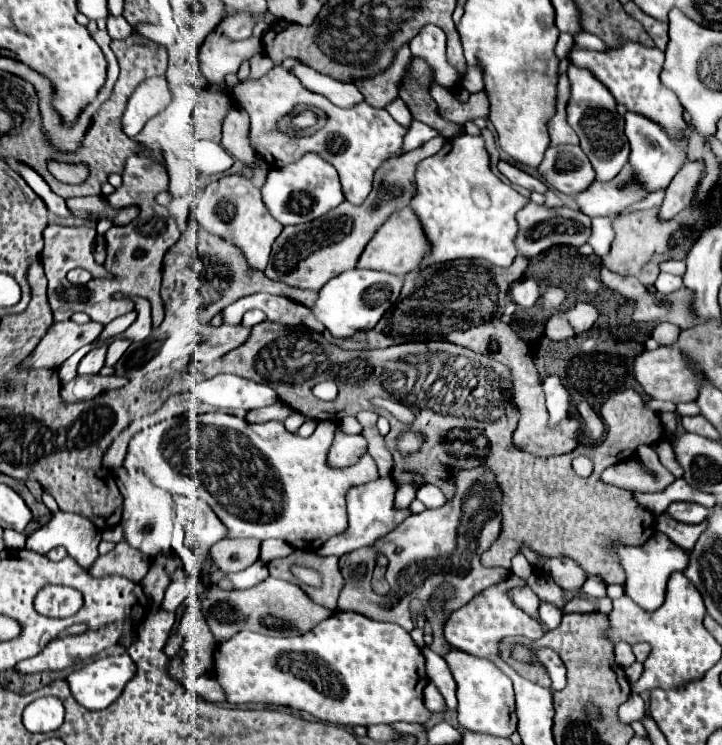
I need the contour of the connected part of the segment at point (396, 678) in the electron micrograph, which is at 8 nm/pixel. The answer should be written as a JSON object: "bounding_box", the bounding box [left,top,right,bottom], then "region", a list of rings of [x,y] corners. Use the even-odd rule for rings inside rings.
{"bounding_box":[215,612,431,726],"region":[[[333,612],[327,620],[323,620],[321,624],[317,624],[313,630],[309,630],[303,636],[291,636],[291,638],[271,638],[271,636],[263,636],[257,632],[237,632],[233,638],[229,638],[227,642],[217,646],[215,652],[215,672],[219,678],[219,684],[223,686],[225,694],[227,694],[227,702],[231,704],[247,704],[247,702],[255,702],[255,704],[277,704],[277,706],[291,706],[295,710],[303,710],[313,714],[315,718],[323,720],[323,722],[331,722],[331,724],[341,724],[341,726],[371,726],[371,724],[393,724],[393,722],[427,722],[431,712],[425,708],[423,704],[423,688],[427,686],[429,678],[425,674],[425,658],[419,650],[419,646],[413,642],[413,638],[399,628],[397,624],[387,624],[387,622],[375,622],[363,614],[357,612]]]}

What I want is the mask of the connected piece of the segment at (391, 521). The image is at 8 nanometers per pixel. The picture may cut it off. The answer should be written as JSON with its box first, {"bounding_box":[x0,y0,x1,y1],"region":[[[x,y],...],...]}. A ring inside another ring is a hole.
{"bounding_box":[319,476,411,556],"region":[[[391,476],[385,478],[377,478],[373,482],[367,482],[363,486],[355,486],[347,492],[347,512],[349,512],[349,524],[345,528],[345,532],[341,532],[339,536],[333,536],[331,540],[327,540],[327,544],[323,544],[323,548],[319,550],[321,556],[343,556],[347,552],[353,552],[357,548],[369,546],[373,544],[379,536],[385,536],[387,532],[391,532],[397,524],[401,524],[407,516],[411,516],[409,508],[395,508],[395,482],[391,480]]]}

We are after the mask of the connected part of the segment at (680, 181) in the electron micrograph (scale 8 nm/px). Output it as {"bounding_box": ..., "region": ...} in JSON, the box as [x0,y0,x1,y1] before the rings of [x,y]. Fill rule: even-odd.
{"bounding_box":[659,162,703,220],"region":[[[685,162],[683,168],[675,174],[671,184],[667,186],[665,200],[659,208],[659,218],[669,220],[683,208],[687,208],[693,200],[693,194],[699,186],[699,180],[703,178],[703,162]]]}

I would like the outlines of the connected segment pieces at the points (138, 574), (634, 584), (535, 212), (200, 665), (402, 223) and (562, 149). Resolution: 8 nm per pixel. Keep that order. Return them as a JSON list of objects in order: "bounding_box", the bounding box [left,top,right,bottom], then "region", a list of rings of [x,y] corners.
[{"bounding_box":[89,542,149,582],"region":[[[119,542],[115,550],[111,550],[105,556],[99,556],[89,572],[91,576],[97,578],[115,574],[115,576],[125,576],[131,582],[141,582],[143,576],[147,574],[147,568],[149,568],[147,556],[143,556],[139,550],[131,548],[129,544]]]},{"bounding_box":[619,531,687,610],"region":[[[657,531],[651,540],[647,540],[643,546],[621,546],[619,548],[619,558],[621,566],[627,572],[625,580],[625,592],[635,600],[643,610],[657,610],[663,600],[665,600],[665,588],[667,580],[673,572],[683,572],[687,568],[687,552],[673,544],[664,533]]]},{"bounding_box":[517,202,593,258],"region":[[[529,202],[523,210],[517,212],[517,224],[519,224],[519,234],[517,234],[517,250],[521,256],[533,258],[541,254],[543,250],[555,246],[555,244],[567,244],[579,248],[581,255],[589,256],[593,253],[592,247],[585,242],[591,236],[591,218],[585,216],[581,210],[571,210],[571,208],[547,208],[539,206],[535,202]]]},{"bounding_box":[169,604,215,682],"region":[[[187,604],[175,634],[183,638],[183,644],[179,652],[173,658],[169,658],[171,678],[183,682],[183,678],[187,676],[203,676],[211,672],[215,638],[207,628],[201,604]]]},{"bounding_box":[357,206,431,276],"region":[[[407,206],[399,212],[395,212],[377,230],[377,234],[371,238],[365,252],[361,254],[357,268],[371,268],[371,270],[383,270],[383,272],[393,272],[393,274],[405,276],[407,272],[419,268],[421,260],[427,258],[427,252],[431,252],[431,246],[427,244],[427,236],[423,236],[423,228],[415,216],[415,212],[411,212],[411,208]]]},{"bounding_box":[539,144,595,194],"region":[[[561,144],[559,148],[547,148],[539,174],[549,186],[563,194],[579,194],[595,180],[595,170],[589,158],[579,146]]]}]

